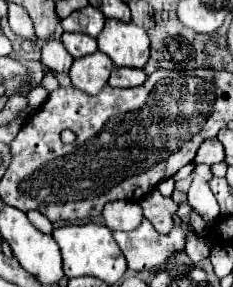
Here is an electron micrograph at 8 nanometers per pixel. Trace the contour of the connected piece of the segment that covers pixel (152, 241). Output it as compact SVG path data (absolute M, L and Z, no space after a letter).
M184 219L182 227L174 227L170 235L160 235L148 221L144 221L134 231L114 231L114 239L122 249L130 271L150 271L162 265L172 253L184 249L186 231L192 231L188 219Z

